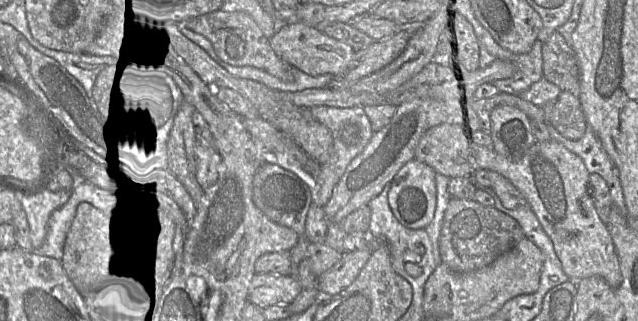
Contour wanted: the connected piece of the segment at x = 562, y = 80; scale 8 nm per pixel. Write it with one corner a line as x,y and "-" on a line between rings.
558,30
543,43
544,77
575,96
580,95
580,73
575,52

